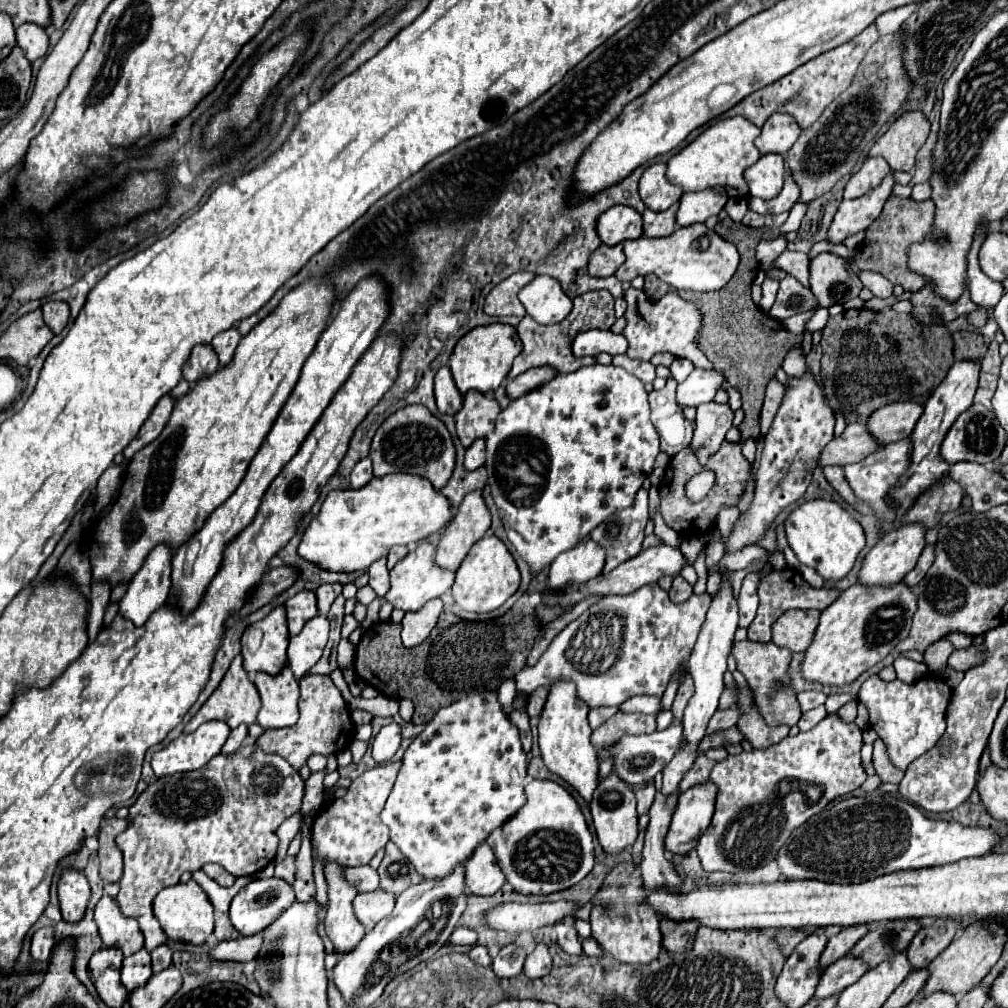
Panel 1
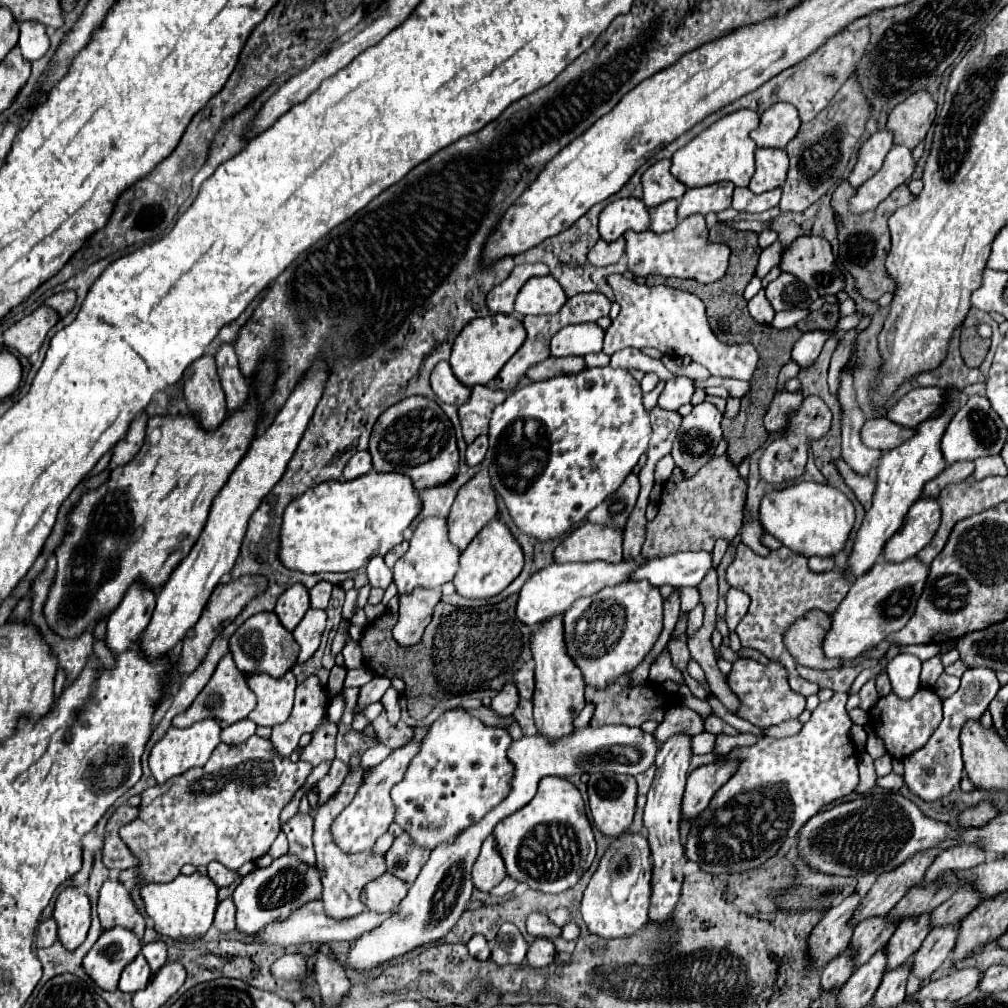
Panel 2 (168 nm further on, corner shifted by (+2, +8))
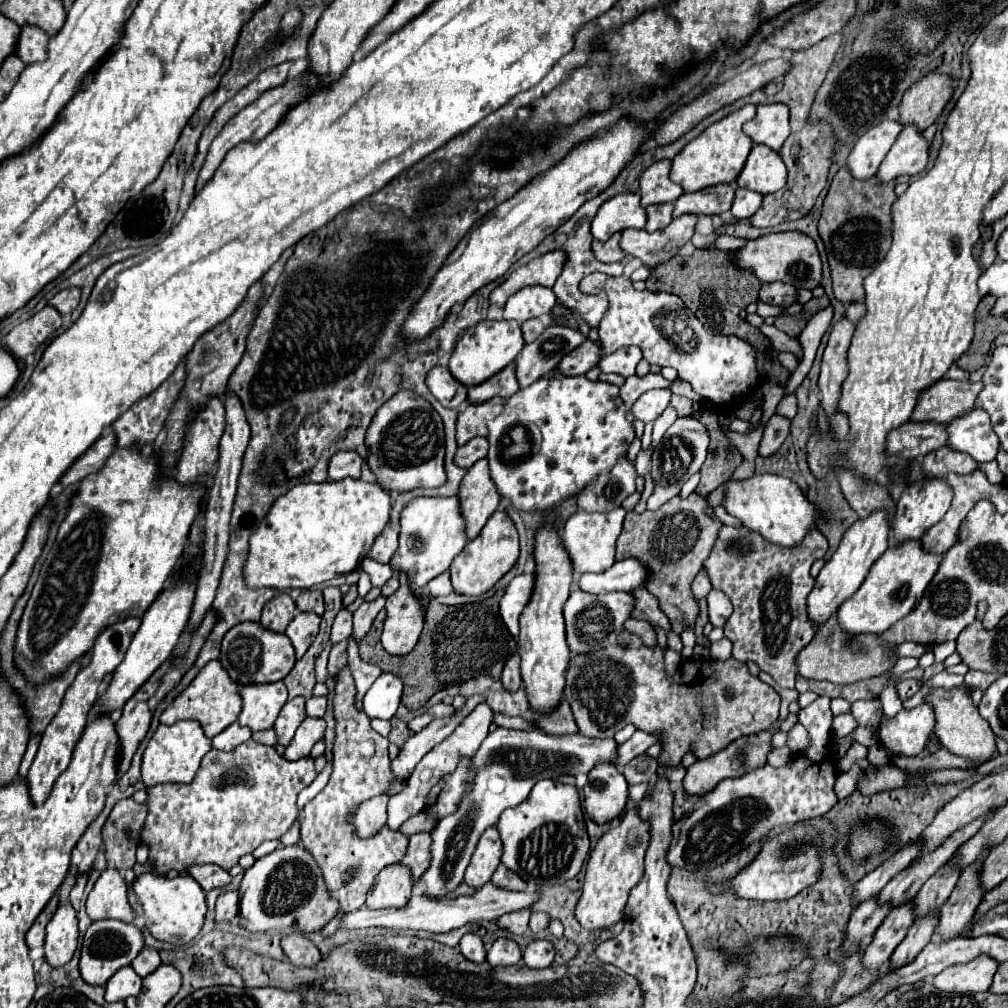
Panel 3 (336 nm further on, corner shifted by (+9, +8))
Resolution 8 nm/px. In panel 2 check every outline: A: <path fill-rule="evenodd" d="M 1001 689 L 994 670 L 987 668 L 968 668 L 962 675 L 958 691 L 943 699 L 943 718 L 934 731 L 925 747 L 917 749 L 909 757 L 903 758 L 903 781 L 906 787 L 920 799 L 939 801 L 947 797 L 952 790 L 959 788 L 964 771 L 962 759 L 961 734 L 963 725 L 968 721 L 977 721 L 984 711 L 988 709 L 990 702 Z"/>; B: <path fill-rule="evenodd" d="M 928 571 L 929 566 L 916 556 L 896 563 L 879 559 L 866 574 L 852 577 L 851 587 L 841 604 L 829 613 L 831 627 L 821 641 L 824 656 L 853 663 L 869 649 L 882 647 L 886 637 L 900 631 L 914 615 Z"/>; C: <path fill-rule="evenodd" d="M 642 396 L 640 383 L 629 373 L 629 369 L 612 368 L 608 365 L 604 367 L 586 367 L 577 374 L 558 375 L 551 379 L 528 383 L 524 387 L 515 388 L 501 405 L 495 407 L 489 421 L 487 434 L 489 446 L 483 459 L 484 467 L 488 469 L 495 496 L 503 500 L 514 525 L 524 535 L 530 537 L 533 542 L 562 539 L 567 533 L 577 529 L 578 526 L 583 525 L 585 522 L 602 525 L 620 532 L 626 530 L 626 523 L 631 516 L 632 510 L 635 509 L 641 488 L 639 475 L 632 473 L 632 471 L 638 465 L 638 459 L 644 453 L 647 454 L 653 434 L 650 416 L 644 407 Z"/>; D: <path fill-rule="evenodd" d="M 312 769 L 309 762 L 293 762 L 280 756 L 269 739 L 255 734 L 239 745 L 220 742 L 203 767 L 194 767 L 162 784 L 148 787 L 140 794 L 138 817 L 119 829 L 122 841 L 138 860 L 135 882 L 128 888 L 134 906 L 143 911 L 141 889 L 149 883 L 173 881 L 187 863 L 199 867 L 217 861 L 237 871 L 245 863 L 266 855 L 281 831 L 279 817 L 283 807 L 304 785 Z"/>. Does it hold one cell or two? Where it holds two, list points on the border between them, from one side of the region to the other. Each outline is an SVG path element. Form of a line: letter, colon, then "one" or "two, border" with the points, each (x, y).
A: one
B: one
C: two, border (631, 472), (614, 492), (586, 516), (587, 521)
D: one

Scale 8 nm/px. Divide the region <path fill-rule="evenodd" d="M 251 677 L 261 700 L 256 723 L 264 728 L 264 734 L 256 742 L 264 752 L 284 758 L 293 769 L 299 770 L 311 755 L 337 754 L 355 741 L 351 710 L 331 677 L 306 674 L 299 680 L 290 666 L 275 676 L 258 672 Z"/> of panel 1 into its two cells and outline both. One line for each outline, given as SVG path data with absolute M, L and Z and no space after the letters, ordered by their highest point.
M290 666L275 676L258 672L251 677L261 700L256 723L264 730L295 725L299 718L300 688Z
M306 674L299 680L299 718L292 727L283 729L265 729L256 740L257 745L266 753L272 753L288 761L293 769L301 769L311 755L337 754L355 741L356 727L351 719L351 710L347 700L342 697L331 677L326 675Z

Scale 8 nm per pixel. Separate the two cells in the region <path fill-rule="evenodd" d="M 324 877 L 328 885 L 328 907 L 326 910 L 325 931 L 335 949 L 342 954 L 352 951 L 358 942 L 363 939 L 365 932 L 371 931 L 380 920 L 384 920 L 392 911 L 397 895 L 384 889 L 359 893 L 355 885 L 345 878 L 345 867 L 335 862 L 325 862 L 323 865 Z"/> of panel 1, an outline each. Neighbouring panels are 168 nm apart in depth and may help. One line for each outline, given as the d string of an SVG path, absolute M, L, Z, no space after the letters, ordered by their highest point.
M325 862L324 877L328 885L325 931L335 949L342 954L352 951L363 939L365 927L354 914L353 901L359 890L345 878L345 867Z
M384 889L362 892L353 901L354 914L365 927L365 932L371 931L380 920L384 920L392 911L397 895Z

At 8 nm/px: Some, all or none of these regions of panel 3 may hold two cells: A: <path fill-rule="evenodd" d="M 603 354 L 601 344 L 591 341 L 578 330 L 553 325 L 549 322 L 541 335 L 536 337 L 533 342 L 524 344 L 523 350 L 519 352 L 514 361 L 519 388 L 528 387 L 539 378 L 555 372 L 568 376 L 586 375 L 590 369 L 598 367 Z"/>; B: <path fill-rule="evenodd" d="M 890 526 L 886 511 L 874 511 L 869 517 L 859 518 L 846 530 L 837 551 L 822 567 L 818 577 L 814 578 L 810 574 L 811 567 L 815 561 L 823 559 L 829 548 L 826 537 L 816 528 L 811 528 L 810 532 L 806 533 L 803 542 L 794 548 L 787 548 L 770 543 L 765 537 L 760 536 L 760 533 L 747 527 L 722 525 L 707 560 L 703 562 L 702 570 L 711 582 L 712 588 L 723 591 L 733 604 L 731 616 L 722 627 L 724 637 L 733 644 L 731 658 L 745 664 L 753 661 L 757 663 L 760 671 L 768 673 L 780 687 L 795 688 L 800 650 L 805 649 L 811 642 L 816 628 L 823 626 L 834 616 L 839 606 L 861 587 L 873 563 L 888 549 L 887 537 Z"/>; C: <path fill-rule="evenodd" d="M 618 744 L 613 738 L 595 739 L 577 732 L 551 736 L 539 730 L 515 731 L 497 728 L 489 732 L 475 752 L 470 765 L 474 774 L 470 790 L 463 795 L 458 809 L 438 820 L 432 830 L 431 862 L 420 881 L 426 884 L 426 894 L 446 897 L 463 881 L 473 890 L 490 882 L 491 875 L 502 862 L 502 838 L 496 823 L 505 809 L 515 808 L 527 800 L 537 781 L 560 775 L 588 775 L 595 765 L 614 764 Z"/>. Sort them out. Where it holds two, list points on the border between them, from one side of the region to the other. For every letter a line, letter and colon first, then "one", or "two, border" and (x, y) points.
A: two, border (587, 337), (558, 363), (556, 366), (557, 371)
B: two, border (815, 578), (814, 584), (806, 597), (806, 616), (816, 627)
C: two, border (495, 826), (490, 826), (478, 838), (469, 863), (463, 873), (464, 880)

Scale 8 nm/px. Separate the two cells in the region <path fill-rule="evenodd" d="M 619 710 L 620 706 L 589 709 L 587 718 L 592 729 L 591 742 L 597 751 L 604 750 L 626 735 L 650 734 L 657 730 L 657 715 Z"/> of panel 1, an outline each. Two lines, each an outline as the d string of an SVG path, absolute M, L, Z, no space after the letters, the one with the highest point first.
M601 706L589 709L587 718L592 730L605 723L616 712L619 712L620 706Z
M616 712L605 723L592 730L591 742L597 751L601 751L626 735L650 734L656 730L657 715Z

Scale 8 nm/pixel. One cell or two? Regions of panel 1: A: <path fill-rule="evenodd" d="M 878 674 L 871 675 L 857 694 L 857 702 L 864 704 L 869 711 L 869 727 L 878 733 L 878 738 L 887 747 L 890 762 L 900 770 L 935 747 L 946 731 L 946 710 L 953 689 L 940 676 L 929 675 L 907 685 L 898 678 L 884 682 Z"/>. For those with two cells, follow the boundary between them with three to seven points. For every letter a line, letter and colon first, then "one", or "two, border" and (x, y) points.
A: one

